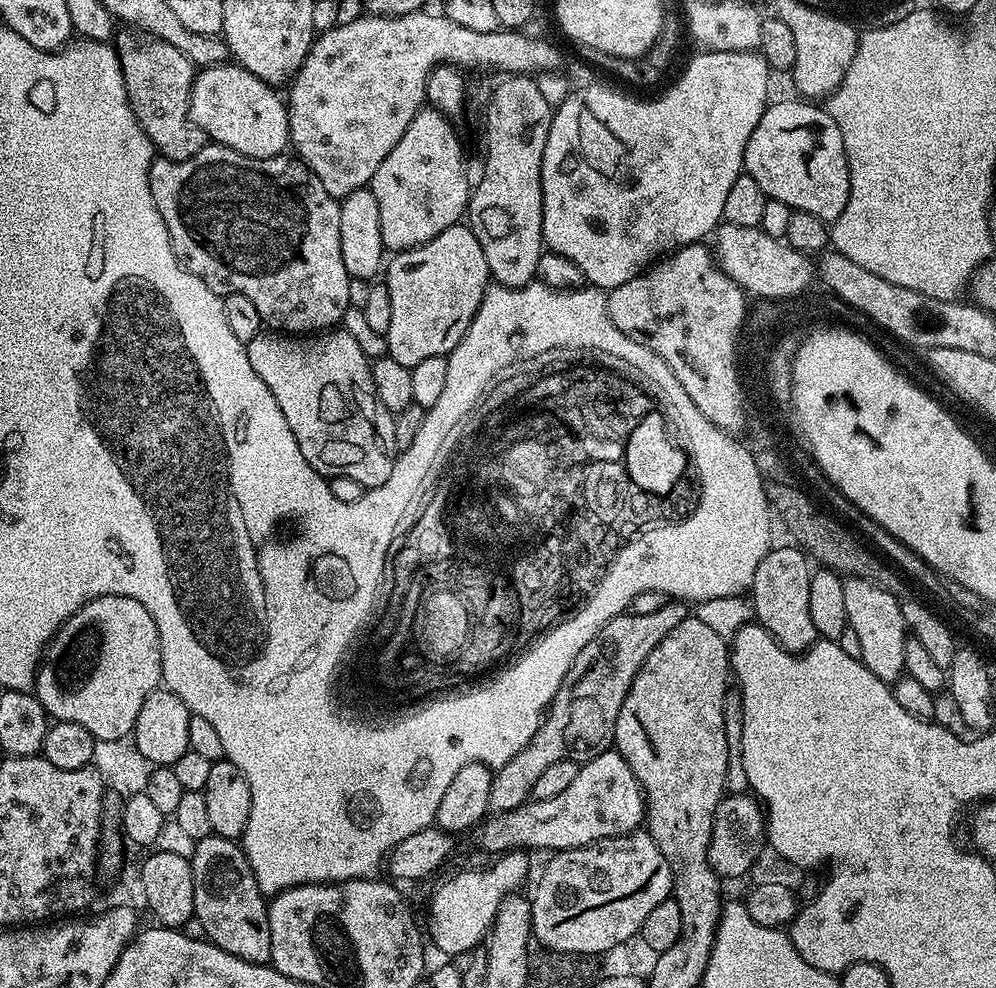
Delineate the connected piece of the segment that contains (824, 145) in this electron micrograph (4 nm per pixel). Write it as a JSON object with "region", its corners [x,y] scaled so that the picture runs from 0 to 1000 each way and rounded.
{"region":[[[798,100],[772,104],[761,119],[761,128],[749,144],[747,174],[765,188],[773,202],[789,204],[798,214],[817,217],[817,221],[825,221],[834,229],[849,213],[853,200],[853,172],[845,132],[822,104]]]}

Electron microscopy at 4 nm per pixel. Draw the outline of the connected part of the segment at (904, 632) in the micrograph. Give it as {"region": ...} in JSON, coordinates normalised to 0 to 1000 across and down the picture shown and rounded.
{"region":[[[857,583],[847,587],[847,596],[851,635],[857,638],[857,642],[861,642],[861,650],[865,653],[863,669],[871,675],[873,682],[878,682],[889,692],[899,692],[909,683],[908,663],[910,650],[914,647],[914,641],[908,634],[905,608],[883,592]]]}

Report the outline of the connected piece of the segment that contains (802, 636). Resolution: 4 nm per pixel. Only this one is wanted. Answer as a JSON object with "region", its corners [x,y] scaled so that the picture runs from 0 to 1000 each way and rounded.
{"region":[[[792,553],[793,555],[776,554],[761,569],[761,577],[757,577],[757,589],[753,596],[753,606],[758,627],[780,648],[791,660],[800,662],[811,659],[819,651],[821,645],[817,638],[817,629],[813,627],[813,585],[815,579],[811,571],[813,567],[802,554]]]}

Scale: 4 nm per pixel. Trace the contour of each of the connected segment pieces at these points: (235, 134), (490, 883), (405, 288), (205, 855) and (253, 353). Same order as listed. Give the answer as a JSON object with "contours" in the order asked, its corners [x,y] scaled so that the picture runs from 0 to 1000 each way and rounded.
{"contours":[[[[236,63],[216,65],[210,69],[202,69],[198,72],[197,81],[193,84],[191,95],[191,111],[189,120],[208,136],[210,143],[222,146],[231,152],[239,152],[239,156],[247,156],[251,160],[275,160],[286,157],[290,149],[289,140],[289,106],[286,98],[281,97],[276,88],[263,79],[251,75],[251,71],[241,68]]],[[[526,860],[499,865],[491,879],[474,879],[471,883],[458,883],[438,899],[434,916],[430,919],[428,943],[447,964],[447,969],[462,970],[466,965],[481,960],[490,950],[500,917],[509,907],[515,906],[530,887],[530,866]]],[[[465,226],[452,229],[448,233],[444,233],[444,237],[440,237],[440,241],[436,241],[432,245],[428,245],[419,251],[413,251],[407,255],[399,255],[389,264],[388,267],[388,286],[390,288],[390,297],[392,298],[392,334],[390,335],[390,359],[396,362],[396,366],[404,366],[404,370],[415,372],[420,370],[420,366],[425,366],[428,362],[436,362],[437,360],[449,360],[462,349],[462,344],[468,338],[468,334],[472,330],[472,326],[476,322],[476,318],[480,314],[480,310],[484,306],[486,297],[492,287],[490,270],[488,269],[488,257],[484,253],[484,249],[480,245],[480,241],[474,232]]],[[[214,844],[196,851],[192,858],[195,926],[203,933],[208,950],[235,966],[235,970],[269,976],[273,971],[270,912],[255,889],[244,857],[236,850]]],[[[263,334],[247,351],[251,362],[251,370],[255,370],[255,379],[259,379],[259,383],[263,383],[263,387],[267,387],[271,399],[275,399],[275,407],[279,407],[279,412],[283,414],[283,420],[287,423],[287,428],[291,430],[291,435],[295,435],[295,443],[299,443],[299,455],[303,455],[303,464],[307,464],[307,468],[311,468],[311,472],[315,472],[315,476],[319,476],[322,482],[326,484],[335,482],[355,484],[355,488],[359,488],[367,496],[384,492],[388,488],[388,484],[392,484],[400,461],[396,445],[397,424],[395,418],[390,417],[388,411],[384,411],[384,407],[380,407],[376,395],[371,361],[363,358],[363,350],[359,350],[359,346],[355,346],[355,342],[351,342],[349,336],[329,334],[324,338],[304,340],[301,338],[286,338],[280,334]]]]}

